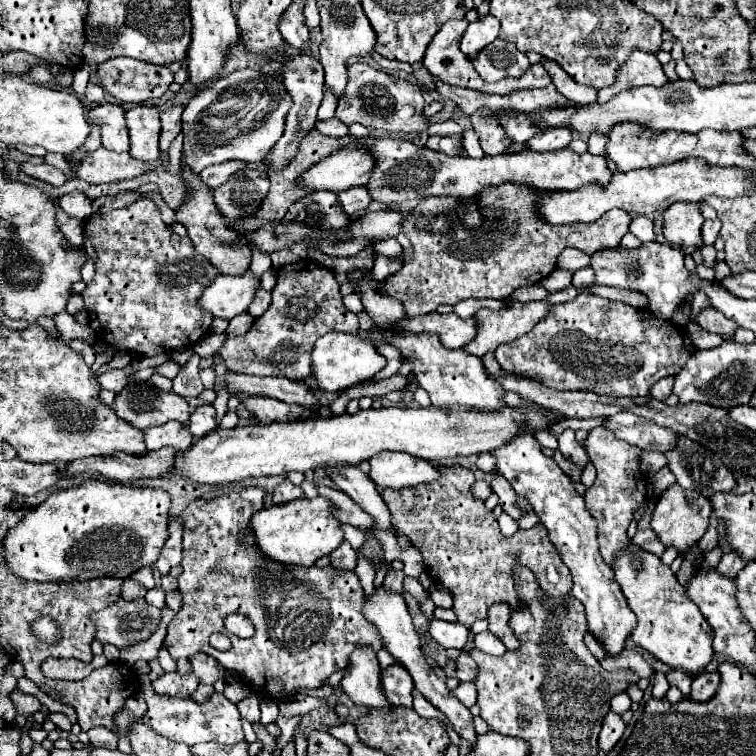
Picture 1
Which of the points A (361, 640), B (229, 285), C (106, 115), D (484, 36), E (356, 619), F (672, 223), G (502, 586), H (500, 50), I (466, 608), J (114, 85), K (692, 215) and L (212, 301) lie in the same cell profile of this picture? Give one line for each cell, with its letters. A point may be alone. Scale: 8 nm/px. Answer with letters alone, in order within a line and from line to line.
A E
B L
C
D
F K
G I
H
J

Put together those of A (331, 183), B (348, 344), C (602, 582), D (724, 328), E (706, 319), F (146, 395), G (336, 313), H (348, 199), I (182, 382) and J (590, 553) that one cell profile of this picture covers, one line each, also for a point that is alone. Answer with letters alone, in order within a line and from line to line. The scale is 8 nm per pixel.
A
B
C J
D E
F
G
H
I

